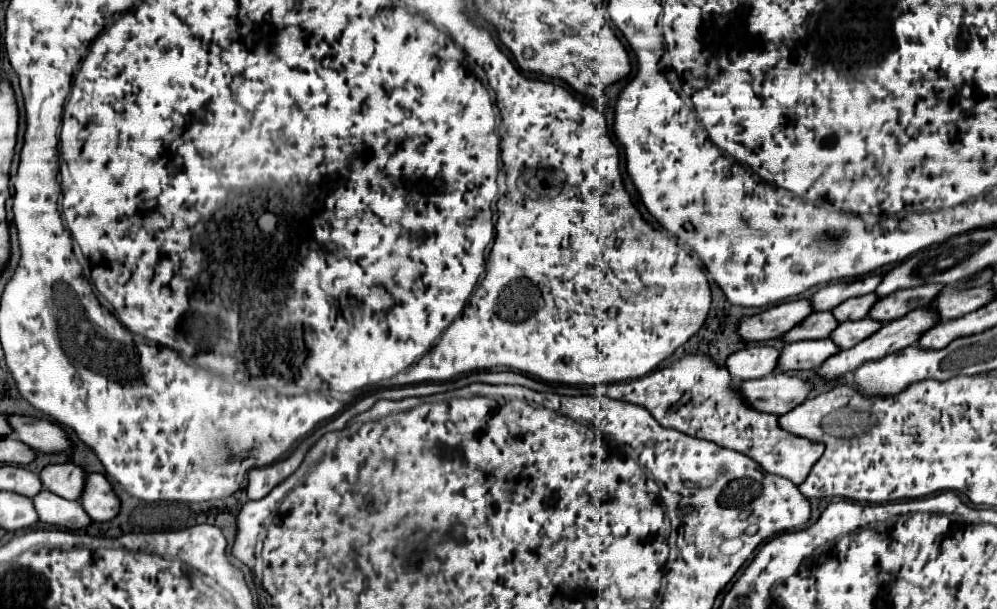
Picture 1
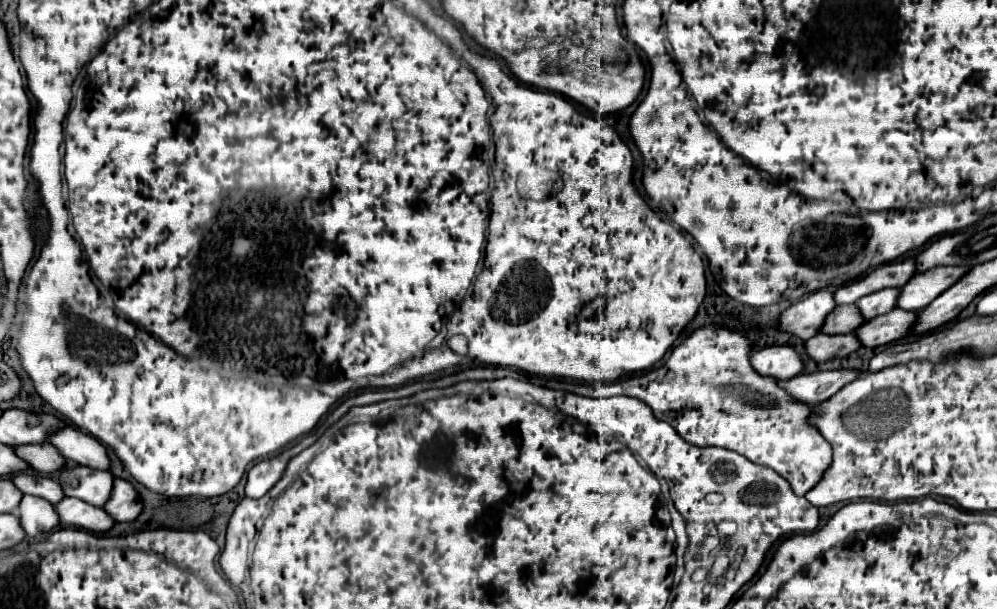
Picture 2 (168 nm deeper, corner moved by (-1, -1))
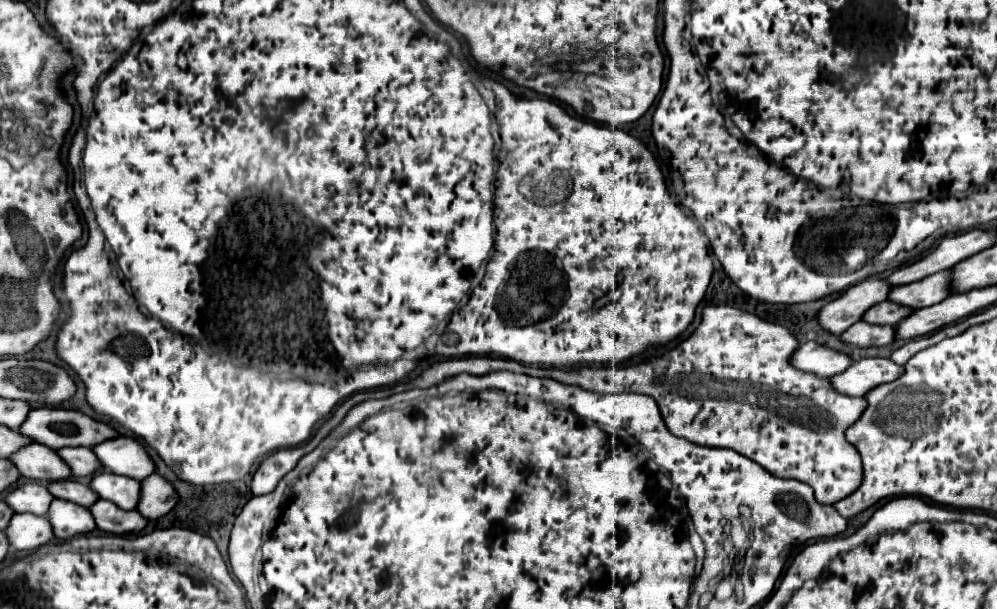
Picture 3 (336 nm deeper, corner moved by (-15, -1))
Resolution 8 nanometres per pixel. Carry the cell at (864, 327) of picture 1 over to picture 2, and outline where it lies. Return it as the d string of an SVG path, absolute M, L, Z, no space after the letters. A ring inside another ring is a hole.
M896 308L888 314L882 314L882 316L876 316L874 320L864 322L856 330L856 336L860 338L862 346L868 346L868 348L890 344L910 334L912 326L916 324L916 316L918 316L916 312L902 312L902 308Z

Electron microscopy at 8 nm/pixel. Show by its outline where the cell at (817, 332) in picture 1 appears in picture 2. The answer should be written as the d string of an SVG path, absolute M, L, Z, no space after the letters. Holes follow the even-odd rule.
M842 304L830 312L830 316L826 318L820 332L824 332L824 334L850 334L860 324L864 324L864 318L858 312L858 306L856 304Z

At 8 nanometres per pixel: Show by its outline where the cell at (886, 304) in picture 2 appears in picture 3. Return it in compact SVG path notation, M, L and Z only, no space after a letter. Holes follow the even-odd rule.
M946 270L912 284L892 288L888 294L888 300L916 310L916 308L926 308L944 300L948 296L948 288L950 288L950 272Z

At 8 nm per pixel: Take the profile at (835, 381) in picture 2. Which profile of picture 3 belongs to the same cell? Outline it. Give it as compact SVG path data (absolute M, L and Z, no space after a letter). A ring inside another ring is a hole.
M864 358L852 362L844 372L828 378L830 386L846 396L864 396L870 388L892 382L900 376L902 366L892 364L886 358Z

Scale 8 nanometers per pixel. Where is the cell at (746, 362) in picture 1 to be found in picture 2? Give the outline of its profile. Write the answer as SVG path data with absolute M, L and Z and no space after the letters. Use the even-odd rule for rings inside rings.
M770 346L752 356L752 366L762 376L790 380L804 372L804 360L794 346Z

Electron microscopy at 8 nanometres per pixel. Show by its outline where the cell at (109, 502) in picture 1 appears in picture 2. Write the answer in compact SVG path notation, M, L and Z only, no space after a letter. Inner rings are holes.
M116 478L112 498L106 502L104 510L114 516L116 522L132 522L142 512L142 498L128 480Z

